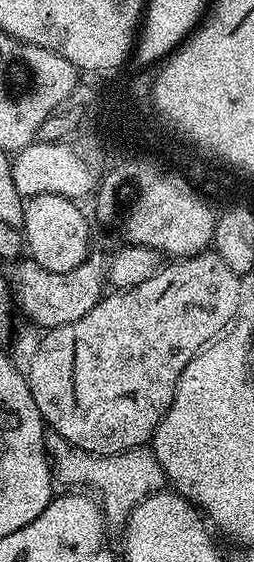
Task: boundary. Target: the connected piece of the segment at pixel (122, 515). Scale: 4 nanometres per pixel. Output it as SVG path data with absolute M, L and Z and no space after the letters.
M50 430L45 436L45 448L53 477L59 483L71 480L74 484L84 484L95 489L92 490L98 495L103 516L111 529L123 527L130 512L144 498L163 491L168 484L160 462L156 462L153 451L147 445L100 456L76 447L60 433Z

